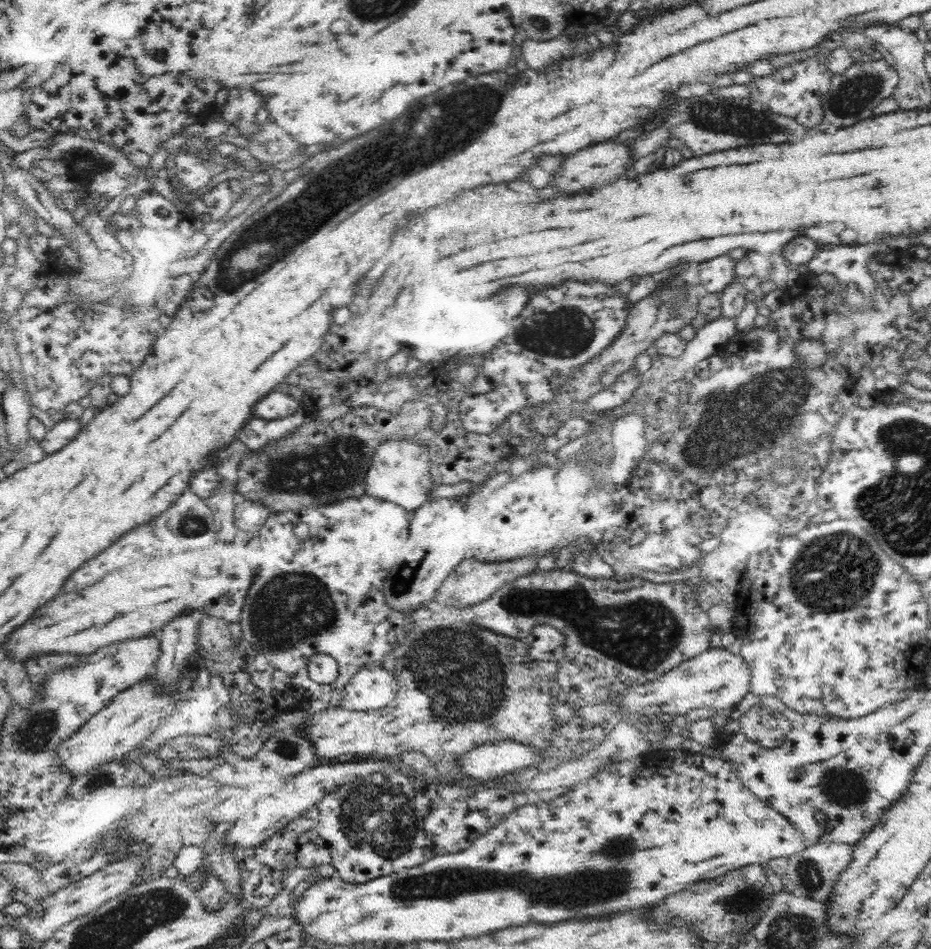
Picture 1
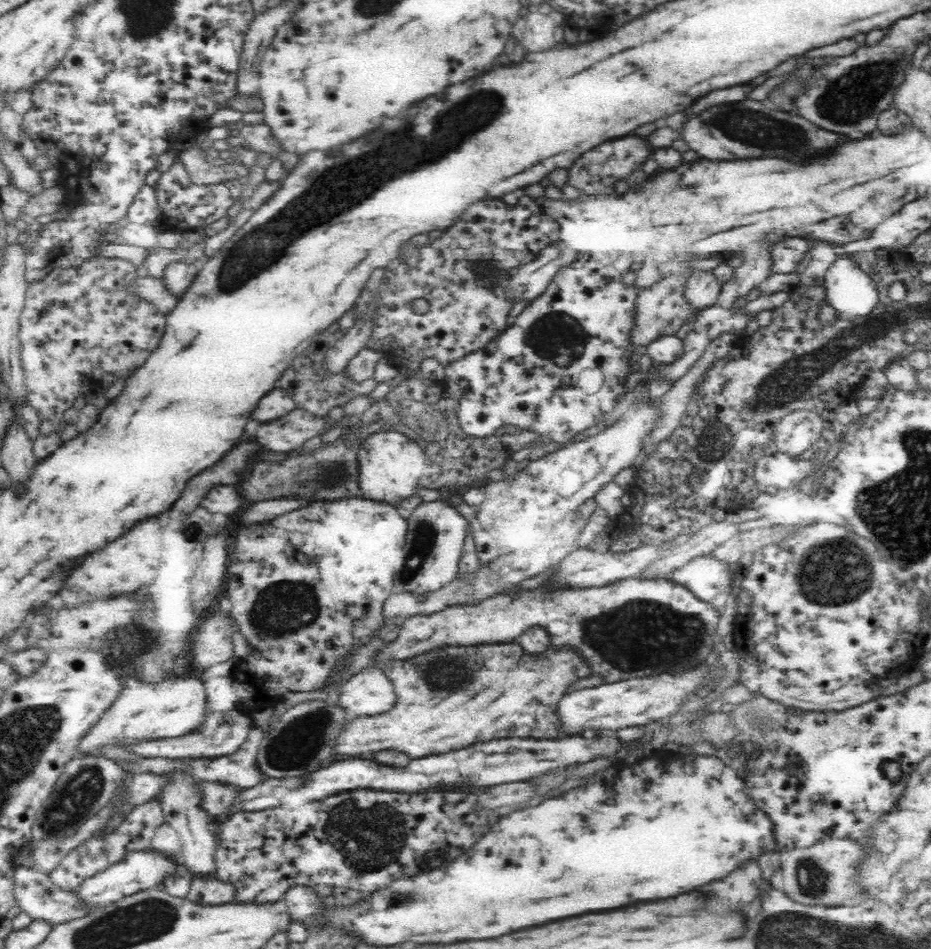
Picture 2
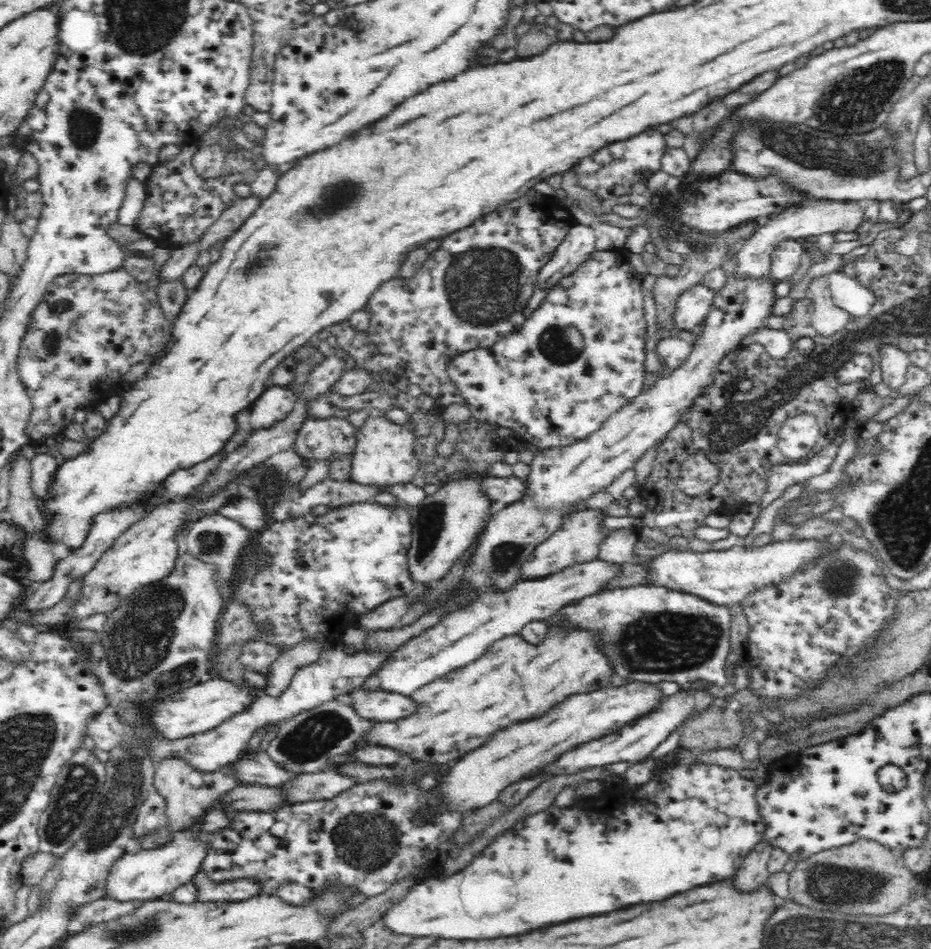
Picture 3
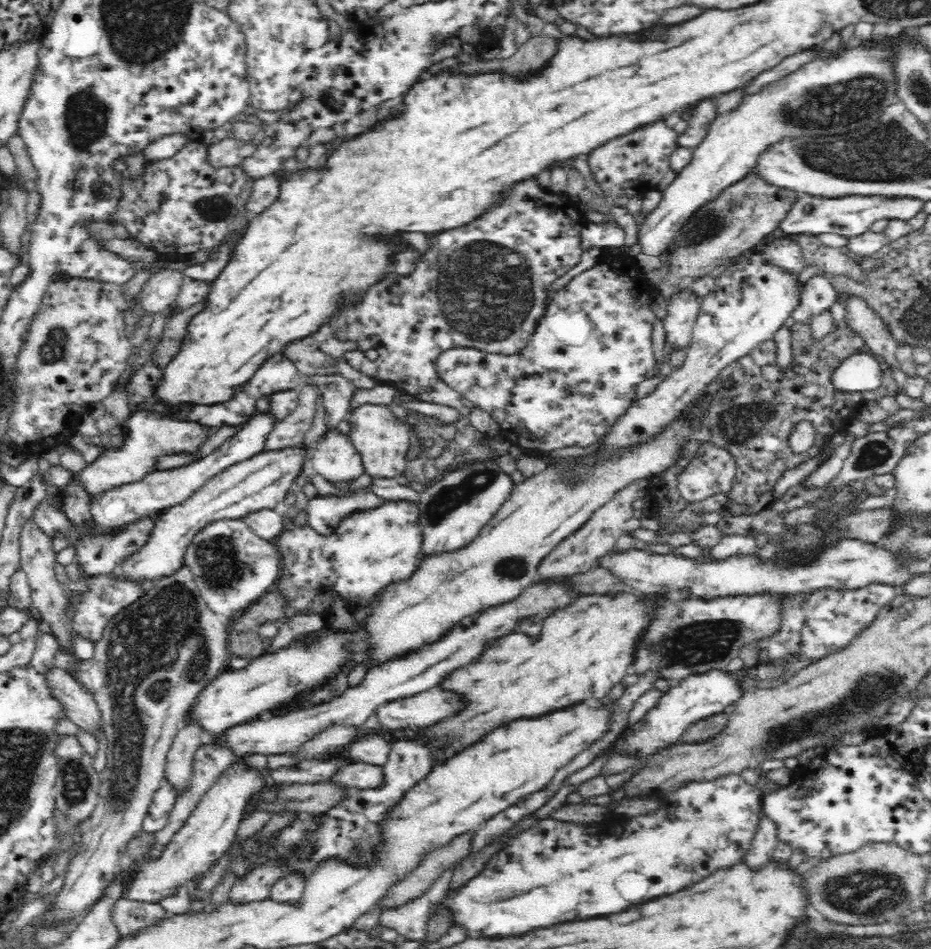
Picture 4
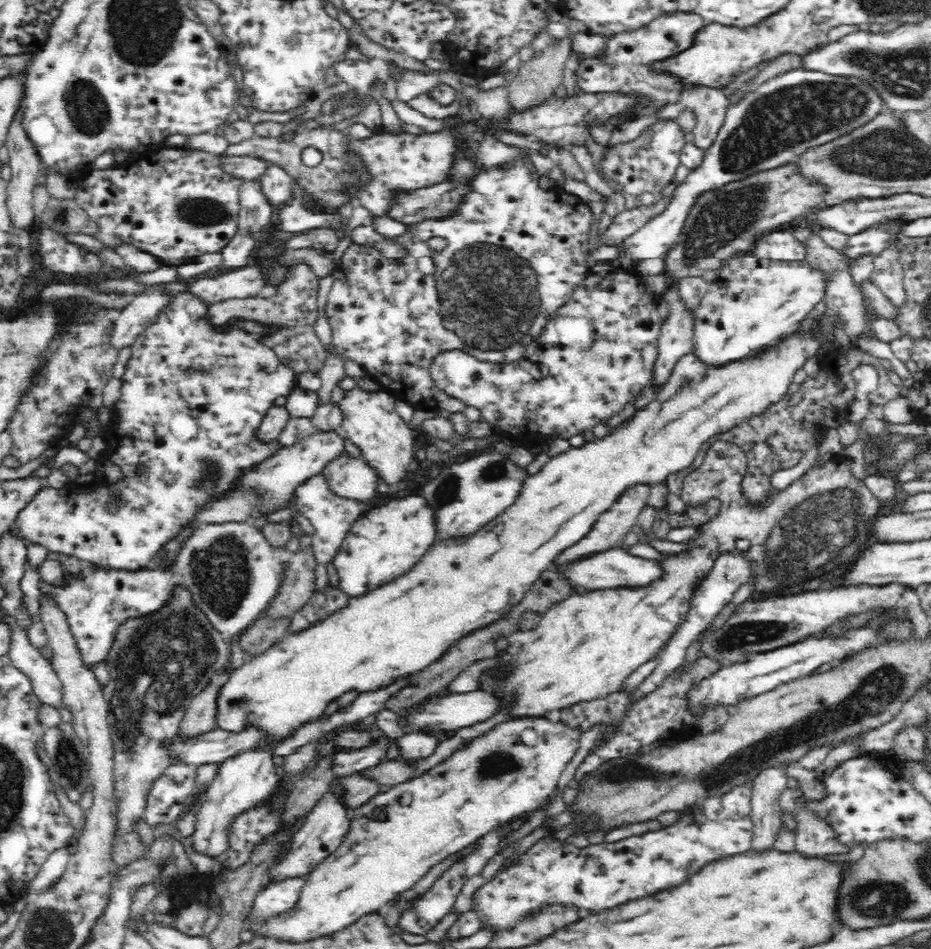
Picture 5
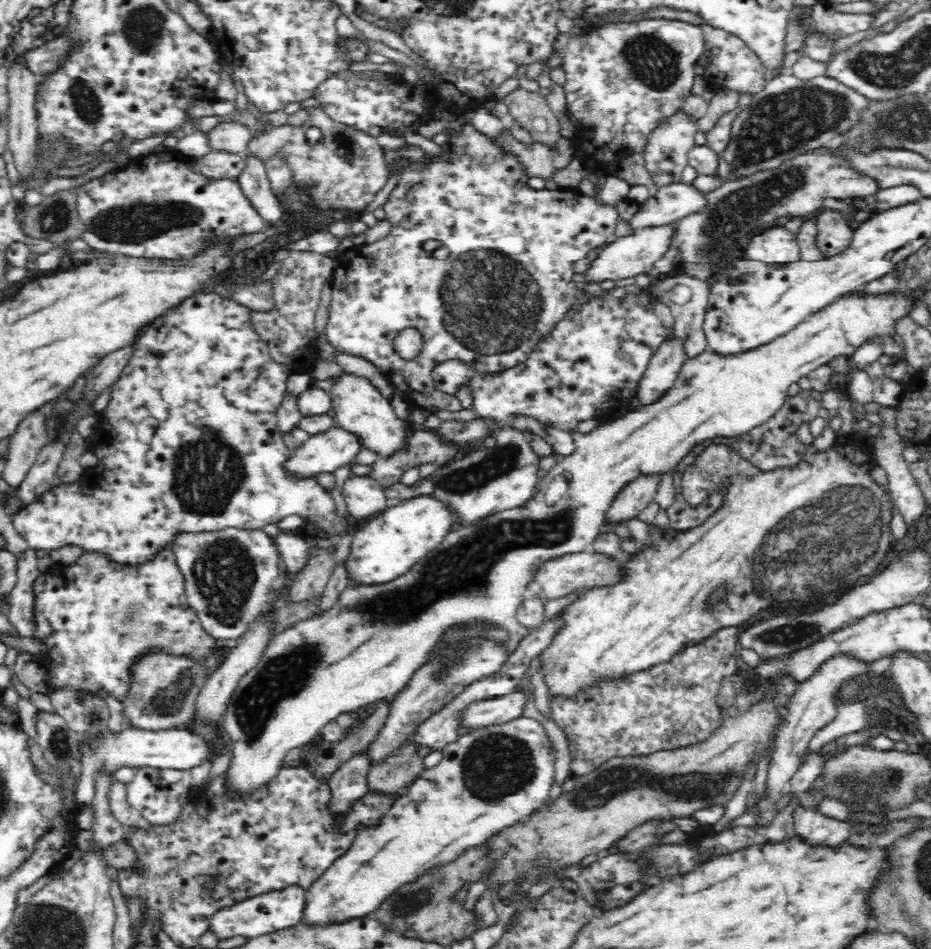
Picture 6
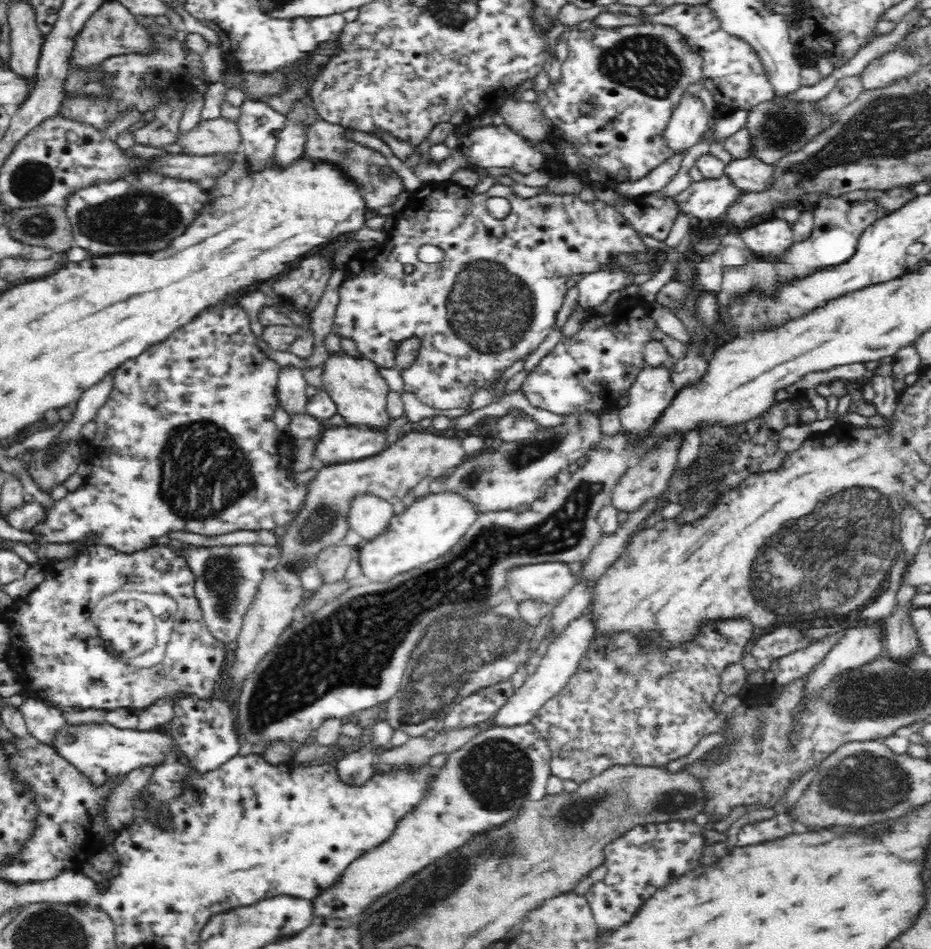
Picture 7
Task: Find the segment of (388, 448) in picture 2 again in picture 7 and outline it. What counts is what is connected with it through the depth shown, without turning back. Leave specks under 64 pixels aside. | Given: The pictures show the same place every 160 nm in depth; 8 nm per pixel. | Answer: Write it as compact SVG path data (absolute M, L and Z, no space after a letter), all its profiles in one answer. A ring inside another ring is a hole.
M345 351L330 353L329 360L323 366L323 384L320 390L326 391L334 401L337 414L340 414L348 427L358 427L374 431L384 431L389 426L390 415L388 415L387 398L389 388L386 381L380 376L379 367L363 356L356 358L348 355Z

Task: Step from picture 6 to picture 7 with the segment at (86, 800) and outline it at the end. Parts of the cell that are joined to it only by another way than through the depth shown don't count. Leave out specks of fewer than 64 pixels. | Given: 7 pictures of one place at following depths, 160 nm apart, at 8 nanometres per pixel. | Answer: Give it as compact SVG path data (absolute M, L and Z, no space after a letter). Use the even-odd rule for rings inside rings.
M95 723L85 726L67 726L57 735L56 752L77 767L92 785L104 787L110 780L122 778L135 769L158 767L168 758L184 758L182 748L165 729L140 731L120 729L110 724Z

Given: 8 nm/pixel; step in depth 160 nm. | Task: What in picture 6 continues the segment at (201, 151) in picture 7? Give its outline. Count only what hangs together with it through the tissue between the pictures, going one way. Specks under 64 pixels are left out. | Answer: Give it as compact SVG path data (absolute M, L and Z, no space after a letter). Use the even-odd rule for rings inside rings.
M236 121L221 122L208 132L212 149L239 154L254 135L248 126Z

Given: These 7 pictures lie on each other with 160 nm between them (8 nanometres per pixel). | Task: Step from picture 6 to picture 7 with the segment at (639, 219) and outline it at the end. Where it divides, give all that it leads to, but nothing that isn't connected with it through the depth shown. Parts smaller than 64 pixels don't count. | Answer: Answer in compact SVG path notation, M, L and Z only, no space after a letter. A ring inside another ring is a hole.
M724 174L718 179L692 181L688 188L676 193L676 196L668 196L665 200L671 200L677 206L678 215L712 220L724 213L726 207L741 192Z

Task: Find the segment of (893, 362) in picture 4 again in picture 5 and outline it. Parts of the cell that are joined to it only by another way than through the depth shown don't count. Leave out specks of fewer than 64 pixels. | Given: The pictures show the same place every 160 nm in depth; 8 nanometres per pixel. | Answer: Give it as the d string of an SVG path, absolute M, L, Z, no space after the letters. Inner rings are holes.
M816 234L806 242L805 261L808 267L823 272L826 281L825 302L834 316L838 316L843 321L843 327L848 336L869 336L881 340L886 344L894 342L903 336L899 326L890 317L884 317L878 313L872 313L868 309L869 304L859 286L855 284L849 271L849 257L842 251L836 251L820 239Z

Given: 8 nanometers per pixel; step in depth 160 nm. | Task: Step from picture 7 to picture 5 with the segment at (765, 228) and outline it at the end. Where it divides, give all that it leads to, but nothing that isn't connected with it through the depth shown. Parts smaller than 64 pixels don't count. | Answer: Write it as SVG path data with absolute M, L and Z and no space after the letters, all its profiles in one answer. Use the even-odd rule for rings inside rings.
M774 231L755 244L752 255L772 261L805 261L806 244L800 243L790 232Z

